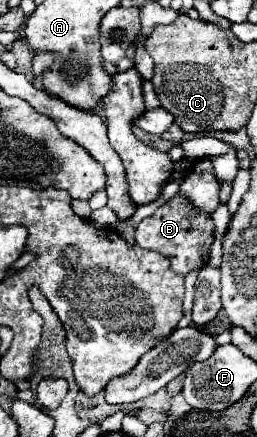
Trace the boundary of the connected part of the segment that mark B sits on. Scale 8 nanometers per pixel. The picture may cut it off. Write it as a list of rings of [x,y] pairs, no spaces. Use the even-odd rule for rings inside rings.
[[[173,196],[165,202],[153,216],[145,218],[137,230],[135,240],[141,248],[151,248],[169,258],[171,270],[175,274],[187,276],[193,270],[201,270],[209,258],[209,246],[213,242],[213,220],[209,216],[193,216],[191,218],[191,204],[183,200],[183,196]]]

